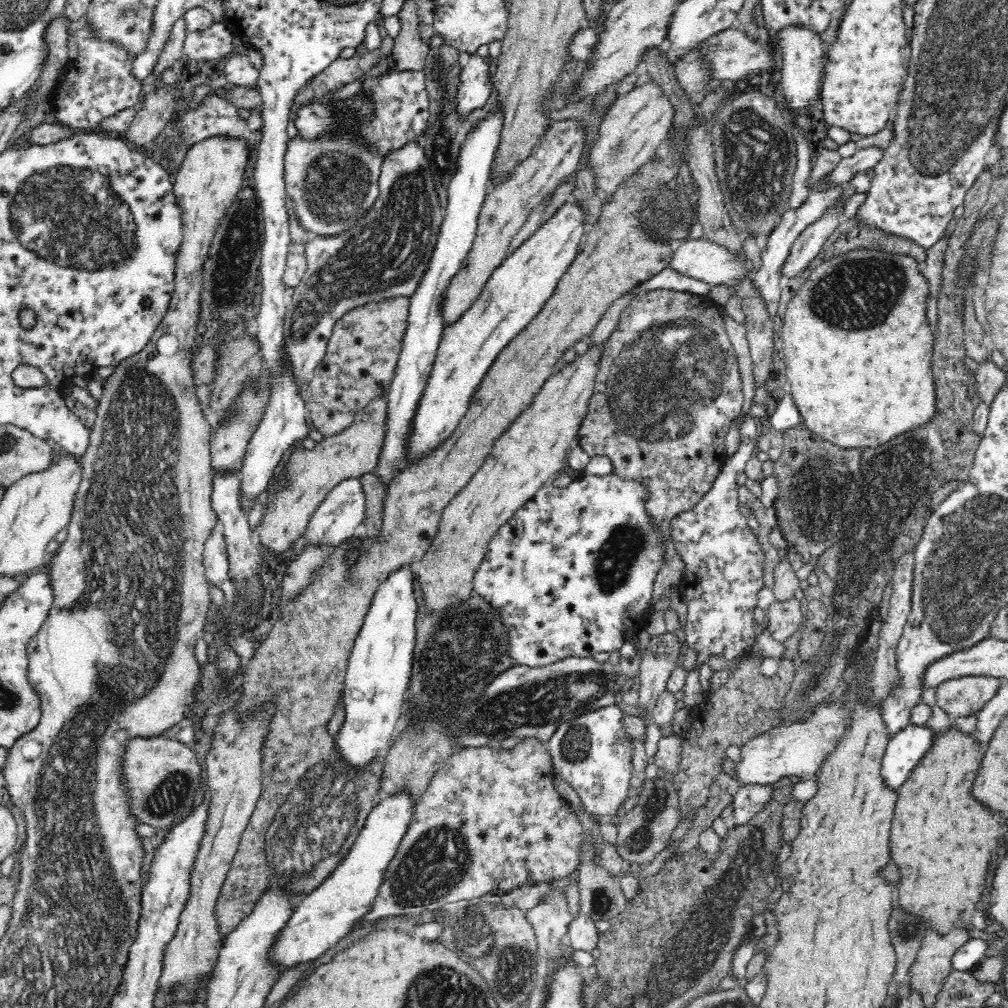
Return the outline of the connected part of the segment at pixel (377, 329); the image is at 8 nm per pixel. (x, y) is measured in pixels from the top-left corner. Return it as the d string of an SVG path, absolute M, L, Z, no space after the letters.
M391 297L351 309L335 323L325 356L302 392L308 420L325 437L341 434L359 412L386 396L408 326L410 298Z

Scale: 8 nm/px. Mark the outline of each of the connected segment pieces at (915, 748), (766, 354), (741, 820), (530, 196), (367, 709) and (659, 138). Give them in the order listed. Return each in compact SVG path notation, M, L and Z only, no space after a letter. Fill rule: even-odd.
M910 722L900 732L891 735L889 743L886 745L883 756L883 776L887 780L888 787L896 788L896 792L902 786L902 782L909 778L909 775L914 770L914 767L922 760L922 757L932 748L933 740L936 732L930 730L928 726L922 724L914 724Z
M750 276L738 286L738 299L746 315L746 331L753 359L753 378L756 386L769 386L773 366L773 320L765 309L761 295L752 287Z
M744 786L738 789L732 801L732 817L727 821L730 827L746 824L773 797L773 786Z
M554 121L551 128L546 130L546 134L538 140L534 153L518 164L502 184L487 193L479 214L476 238L465 258L466 264L450 278L444 290L441 317L445 328L458 322L464 312L480 297L489 275L504 258L514 235L521 231L533 210L546 202L563 180L574 173L582 148L584 129L578 121Z
M413 565L404 566L377 587L347 660L340 698L345 718L338 737L333 738L333 752L353 777L382 757L402 714L404 694L412 674L417 631L415 578Z
M644 75L640 81L626 94L612 105L605 116L598 136L594 139L589 160L595 174L595 186L603 199L616 190L616 186L628 178L641 163L660 149L664 143L668 130L675 122L675 102L673 96L663 89L651 76ZM623 142L623 148L616 152L616 146Z

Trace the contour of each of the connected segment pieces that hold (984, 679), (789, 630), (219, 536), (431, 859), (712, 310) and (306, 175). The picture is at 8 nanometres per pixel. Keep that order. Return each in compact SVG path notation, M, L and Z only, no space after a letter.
M988 675L951 678L936 687L936 704L952 716L974 715L995 696L1002 681Z
M796 597L784 602L774 601L768 609L768 630L781 643L798 631L802 622L800 600Z
M213 530L203 554L205 578L209 585L220 586L229 577L227 544L222 532Z
M524 736L524 740L514 746L512 750L492 750L490 746L464 746L458 748L450 755L450 758L435 771L423 798L420 798L415 806L412 819L408 822L408 828L404 832L400 845L397 847L396 855L388 862L384 868L384 878L381 879L380 888L376 890L376 896L372 898L372 906L365 912L365 916L352 926L352 930L360 928L363 924L372 924L376 920L388 916L406 916L409 920L416 918L425 910L438 911L442 906L449 902L458 900L470 900L480 898L484 894L506 894L509 890L522 885L537 885L538 883L551 883L557 879L563 879L568 874L577 870L578 863L581 861L581 843L583 842L582 826L576 818L576 813L568 804L564 804L563 798L556 792L552 780L556 773L550 761L551 754L546 742L535 736Z
M654 289L640 293L633 298L624 312L620 314L620 322L612 336L607 341L606 347L603 348L603 361L600 362L599 377L595 381L595 393L591 398L591 406L588 414L584 417L578 434L578 443L584 450L593 457L605 456L612 461L613 472L625 481L636 481L644 485L644 512L648 513L648 520L652 521L652 528L660 535L657 542L660 544L660 570L656 570L657 576L653 583L652 596L648 602L648 613L652 614L654 606L662 594L670 586L676 586L681 582L684 575L684 561L680 560L677 550L674 546L674 539L670 534L670 520L686 510L690 510L696 504L710 486L716 474L720 472L720 466L724 464L727 458L725 451L725 437L729 432L729 427L739 416L744 403L744 393L742 391L741 375L735 356L734 347L732 347L728 334L725 331L725 322L723 310L706 295L694 295L691 293L682 293L668 289Z
M292 137L284 154L284 184L301 223L314 234L334 234L352 226L378 198L382 160L362 151L348 137L316 141Z

